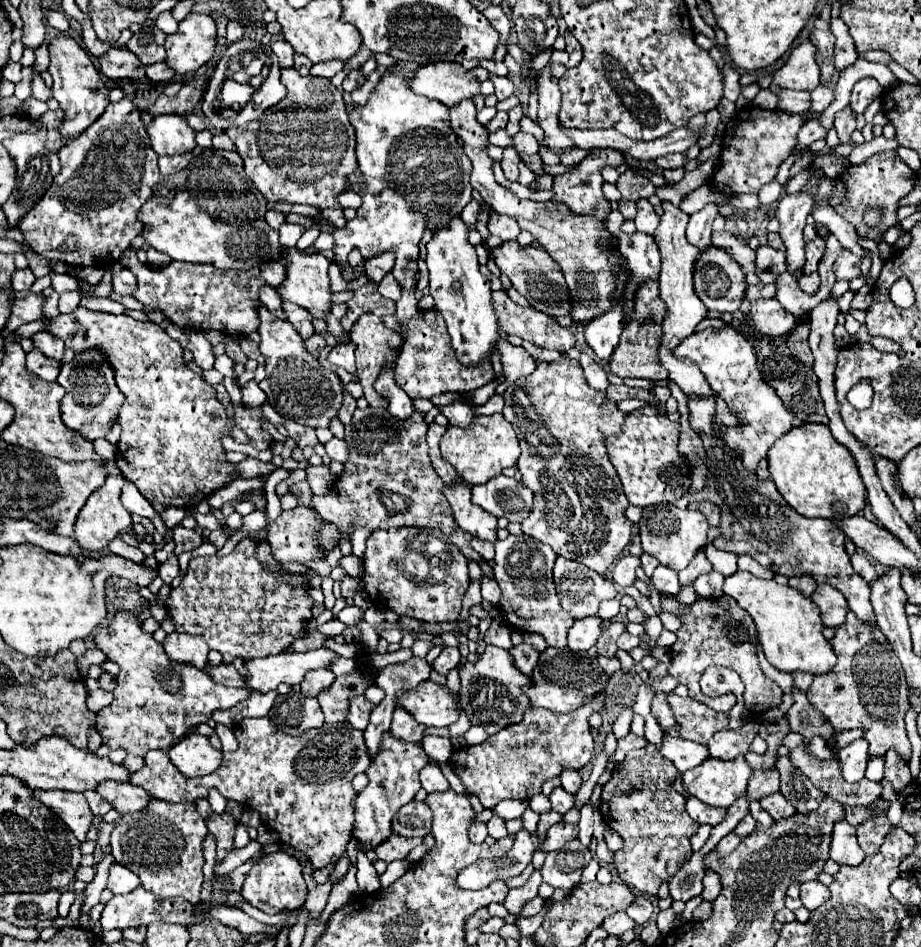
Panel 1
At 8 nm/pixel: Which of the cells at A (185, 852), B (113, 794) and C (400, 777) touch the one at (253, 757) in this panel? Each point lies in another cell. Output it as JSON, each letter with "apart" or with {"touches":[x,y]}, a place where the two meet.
{"A":{"touches":[172,802]},"B":{"touches":[144,788]},"C":{"touches":[353,813]}}

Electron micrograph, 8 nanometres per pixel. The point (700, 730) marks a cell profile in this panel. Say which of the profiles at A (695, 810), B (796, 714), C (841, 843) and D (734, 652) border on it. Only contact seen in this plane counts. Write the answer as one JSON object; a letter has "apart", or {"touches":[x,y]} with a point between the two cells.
{"A":"apart","B":"apart","C":"apart","D":{"touches":[745,707]}}

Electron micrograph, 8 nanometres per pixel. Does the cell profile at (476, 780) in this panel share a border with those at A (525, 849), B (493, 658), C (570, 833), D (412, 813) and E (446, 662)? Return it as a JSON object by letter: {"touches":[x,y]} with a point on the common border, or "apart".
{"A":"apart","B":{"touches":[508,725]},"C":"apart","D":"apart","E":"apart"}

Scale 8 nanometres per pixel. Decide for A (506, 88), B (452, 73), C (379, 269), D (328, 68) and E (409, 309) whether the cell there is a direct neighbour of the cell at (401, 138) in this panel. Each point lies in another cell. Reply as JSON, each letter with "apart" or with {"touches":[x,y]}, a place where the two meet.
{"A":"apart","B":{"touches":[423,95]},"C":{"touches":[383,253]},"D":"apart","E":{"touches":[408,290]}}

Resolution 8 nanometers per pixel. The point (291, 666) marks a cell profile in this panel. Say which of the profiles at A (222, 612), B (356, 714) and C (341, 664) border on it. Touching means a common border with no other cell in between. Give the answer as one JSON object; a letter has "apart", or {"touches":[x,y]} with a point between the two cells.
{"A":{"touches":[264,655]},"B":"apart","C":{"touches":[334,661]}}

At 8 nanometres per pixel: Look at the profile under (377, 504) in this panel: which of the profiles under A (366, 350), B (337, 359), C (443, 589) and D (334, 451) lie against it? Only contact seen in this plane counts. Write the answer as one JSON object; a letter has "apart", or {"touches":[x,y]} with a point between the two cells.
{"A":{"touches":[378,408]},"B":"apart","C":{"touches":[406,526]},"D":{"touches":[348,451]}}

